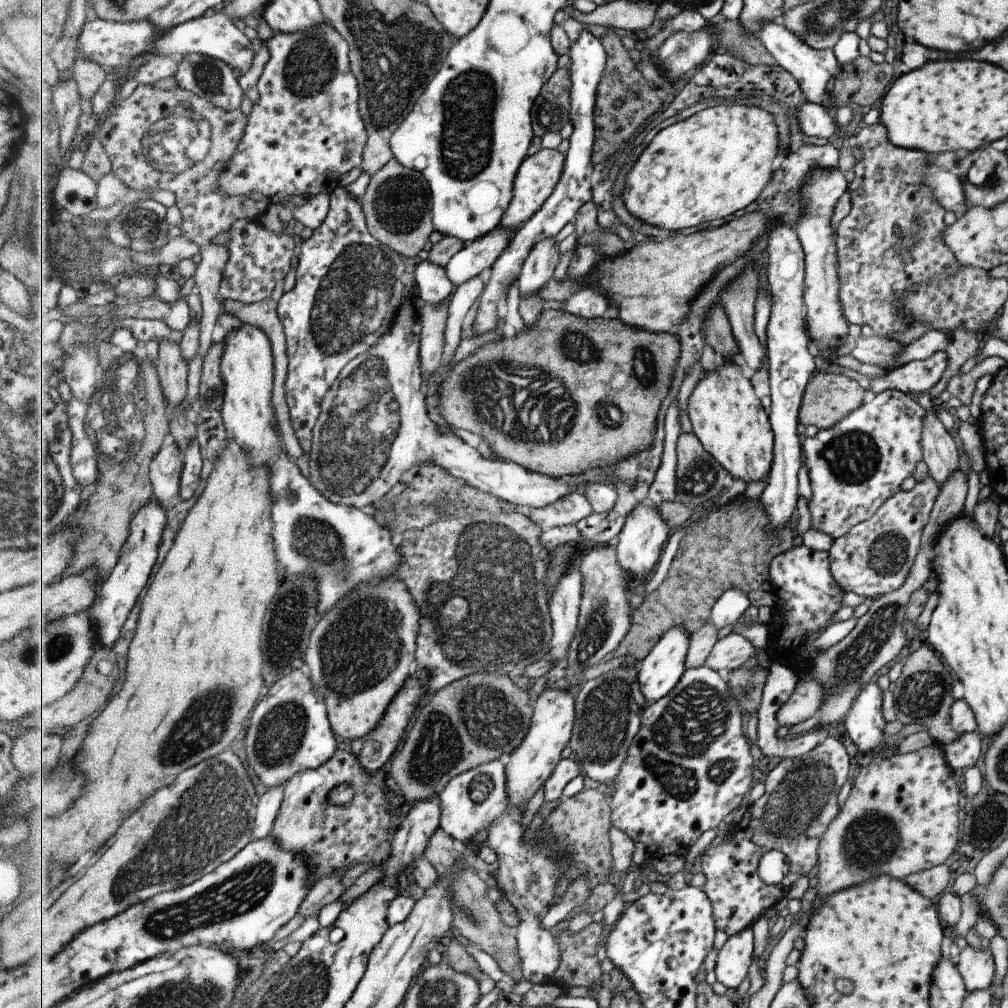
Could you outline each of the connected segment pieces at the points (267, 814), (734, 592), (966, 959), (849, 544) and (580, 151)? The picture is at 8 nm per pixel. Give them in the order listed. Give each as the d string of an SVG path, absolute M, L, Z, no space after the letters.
M285 784L271 787L260 796L258 813L254 822L253 840L256 841L271 834L284 801L285 787Z
M730 588L722 594L722 598L715 603L711 620L717 628L735 624L741 616L751 608L752 604L748 592L742 588Z
M966 945L960 950L956 967L967 992L989 988L993 976L993 959L989 948L973 948Z
M927 475L910 490L893 493L867 520L832 539L827 550L830 572L844 593L854 592L870 601L903 584L919 550L923 527L939 491L938 484Z
M587 27L581 32L578 40L572 44L568 68L574 84L571 91L572 111L571 122L573 133L569 138L569 148L566 153L566 161L561 180L541 210L534 214L518 231L506 248L506 251L496 260L493 268L487 274L487 282L483 294L477 305L476 331L478 333L489 332L499 322L499 298L503 288L511 286L522 274L522 268L530 255L531 249L535 248L546 238L557 236L567 224L573 223L577 211L586 202L591 201L591 190L596 180L593 171L594 161L592 154L595 146L595 111L598 95L599 82L606 70L607 51L602 40L596 37Z

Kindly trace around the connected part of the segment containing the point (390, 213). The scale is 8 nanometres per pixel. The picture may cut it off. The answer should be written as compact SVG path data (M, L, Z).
M393 158L372 176L362 207L366 212L368 227L375 238L403 258L413 258L427 246L429 236L436 230L431 215L433 201L434 194L425 175L418 170L404 167Z

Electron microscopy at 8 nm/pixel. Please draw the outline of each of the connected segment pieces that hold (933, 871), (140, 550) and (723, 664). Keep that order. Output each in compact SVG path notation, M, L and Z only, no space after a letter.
M945 864L935 865L930 869L910 874L903 881L909 885L909 888L915 889L915 892L925 898L933 898L941 894L947 884L949 884L950 867Z
M155 498L145 504L142 509L139 509L137 515L134 516L130 539L122 548L119 562L107 580L103 582L98 598L89 610L91 620L98 632L99 646L107 648L119 640L123 624L127 622L131 610L135 608L135 602L141 598L141 592L145 590L145 586L153 574L165 528L167 528L166 508Z
M731 633L720 639L714 646L705 665L725 676L726 673L741 668L749 658L755 656L756 650L747 638L741 634Z

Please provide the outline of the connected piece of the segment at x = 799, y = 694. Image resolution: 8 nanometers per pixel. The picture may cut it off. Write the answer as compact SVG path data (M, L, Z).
M799 679L791 698L779 709L780 726L795 726L817 712L824 699L824 688L815 679Z

